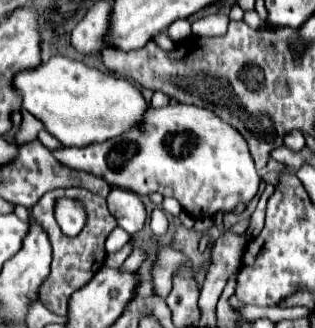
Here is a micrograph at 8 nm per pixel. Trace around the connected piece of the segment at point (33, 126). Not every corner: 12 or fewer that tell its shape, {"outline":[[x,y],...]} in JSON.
{"outline":[[23,113],[17,141],[27,143],[37,137],[43,123],[35,115]]}

